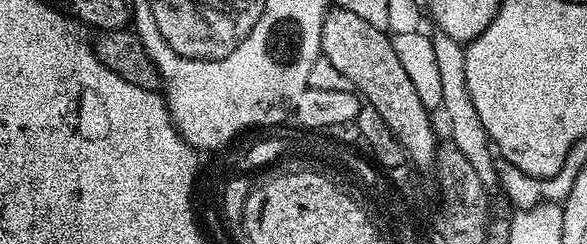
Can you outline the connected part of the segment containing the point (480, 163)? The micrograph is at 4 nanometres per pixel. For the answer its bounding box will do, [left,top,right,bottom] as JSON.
[432,34,498,189]

